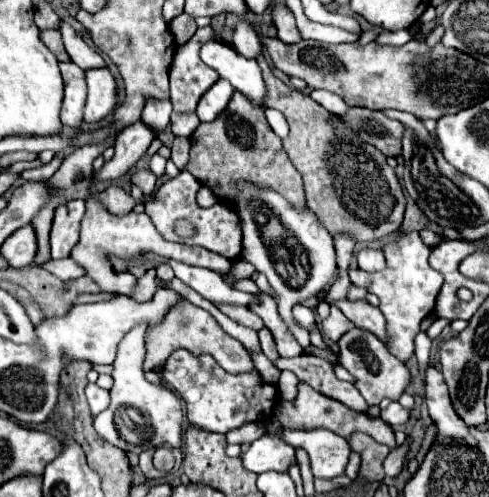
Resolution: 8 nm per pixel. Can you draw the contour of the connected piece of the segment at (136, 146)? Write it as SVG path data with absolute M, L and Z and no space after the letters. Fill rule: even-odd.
M143 120L121 130L115 144L115 156L111 162L105 162L101 172L95 174L95 182L123 176L147 152L147 148L155 138L157 138L157 132L151 130L151 126L143 124Z

